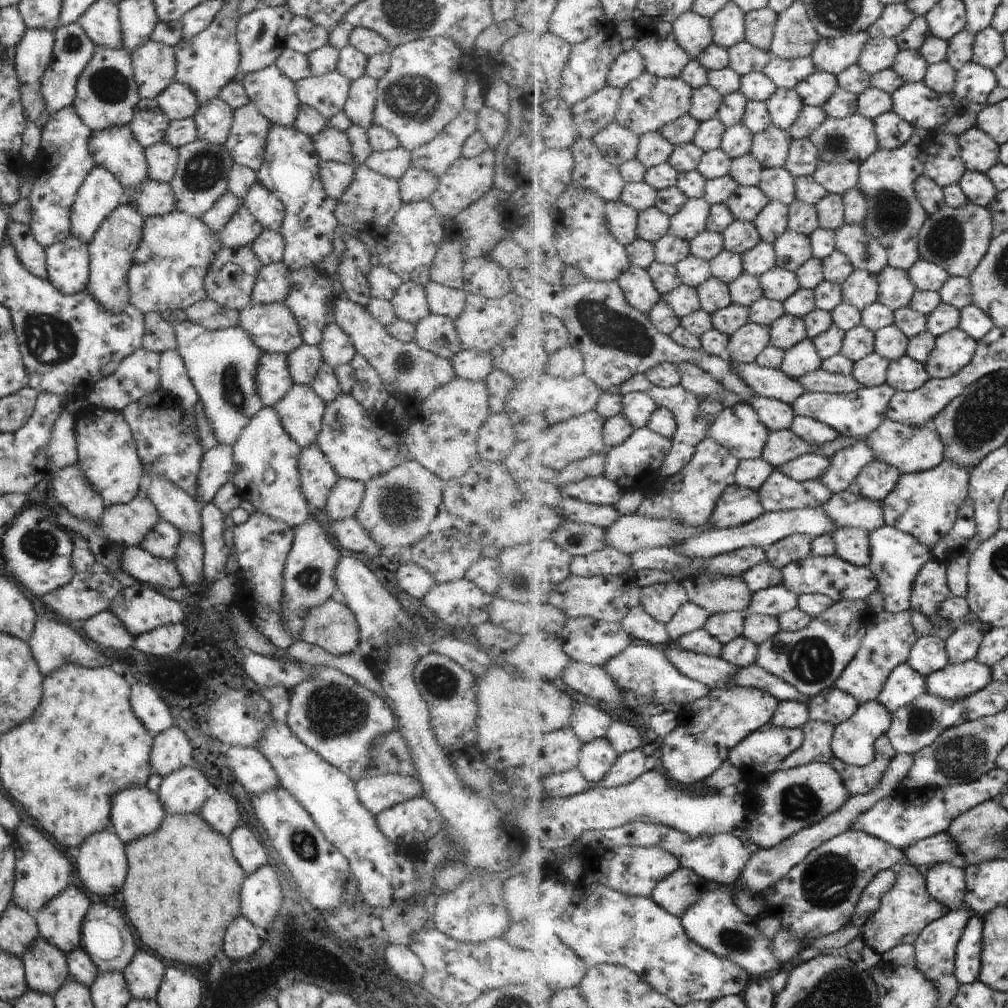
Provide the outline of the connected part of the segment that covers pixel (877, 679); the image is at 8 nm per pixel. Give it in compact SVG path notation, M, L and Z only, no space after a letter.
M884 610L879 613L868 629L867 638L864 639L863 647L858 656L852 661L851 666L843 672L836 686L853 694L861 704L878 701L892 673L901 664L909 662L912 649L920 640L918 632L912 624L913 612L914 610L893 613Z

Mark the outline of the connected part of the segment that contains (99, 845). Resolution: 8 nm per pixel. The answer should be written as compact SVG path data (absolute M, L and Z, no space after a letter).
M110 828L91 834L79 847L76 856L76 872L80 883L96 896L112 896L114 892L122 890L126 874L128 874L128 859L125 844Z

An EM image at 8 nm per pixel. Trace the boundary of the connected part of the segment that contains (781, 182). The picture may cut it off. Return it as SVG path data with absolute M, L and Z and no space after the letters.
M767 167L760 187L772 201L791 206L798 198L797 178L786 167Z

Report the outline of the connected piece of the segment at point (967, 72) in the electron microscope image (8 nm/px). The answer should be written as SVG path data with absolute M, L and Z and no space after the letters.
M973 60L959 70L958 82L953 94L962 112L981 113L990 105L988 100L998 85L1000 81L996 71Z

